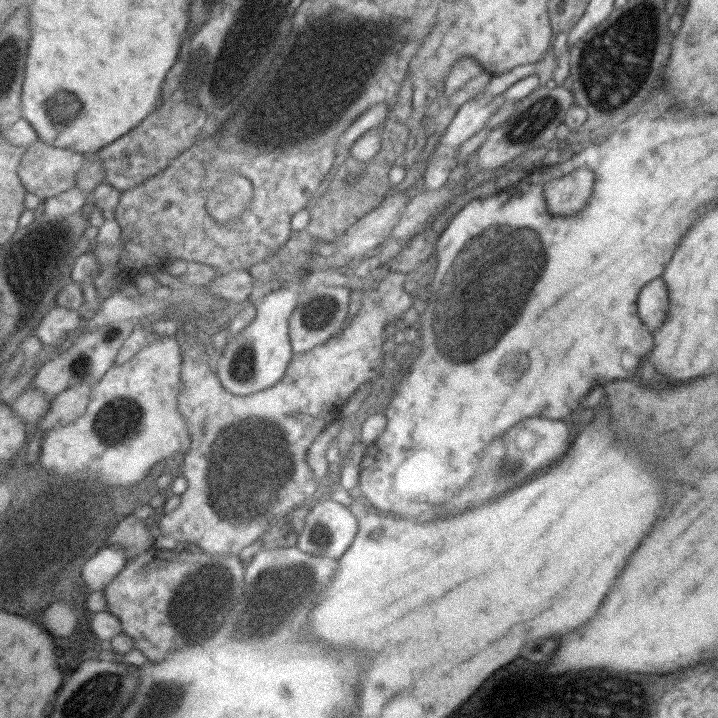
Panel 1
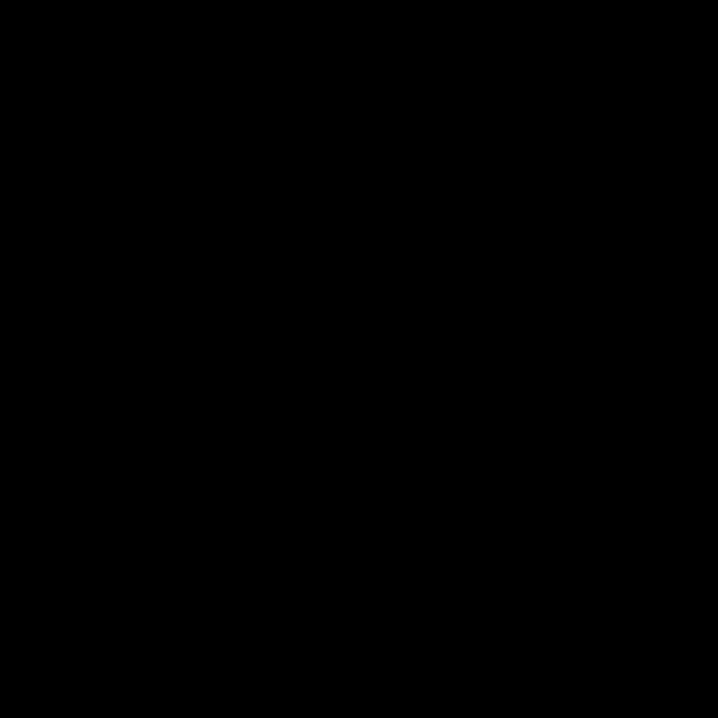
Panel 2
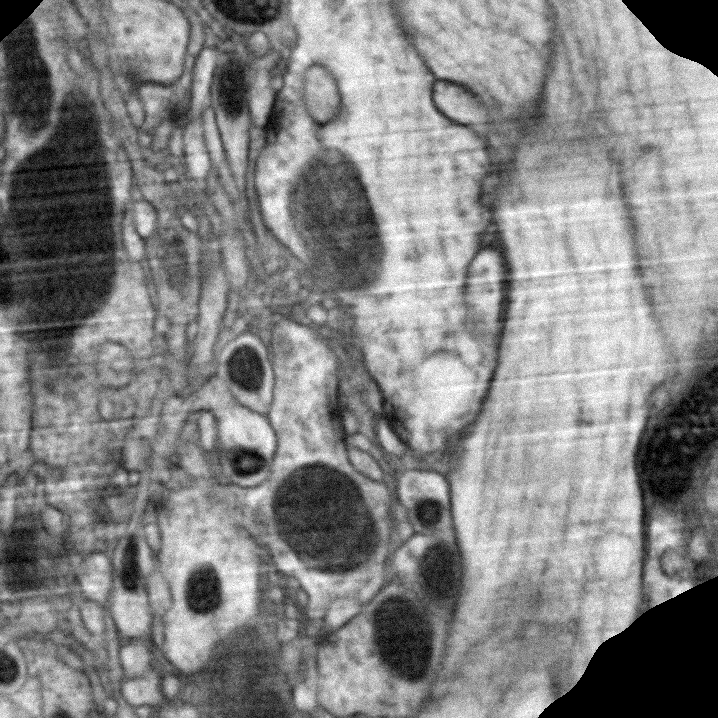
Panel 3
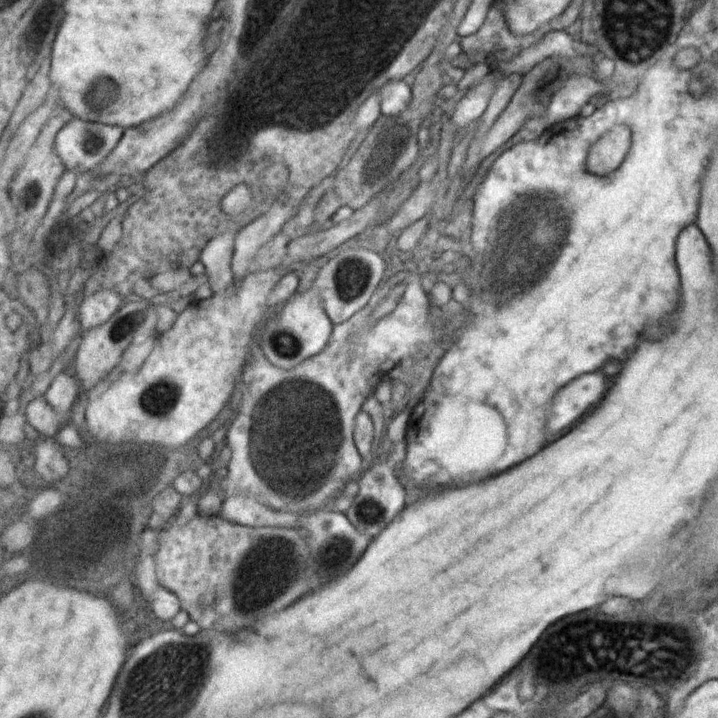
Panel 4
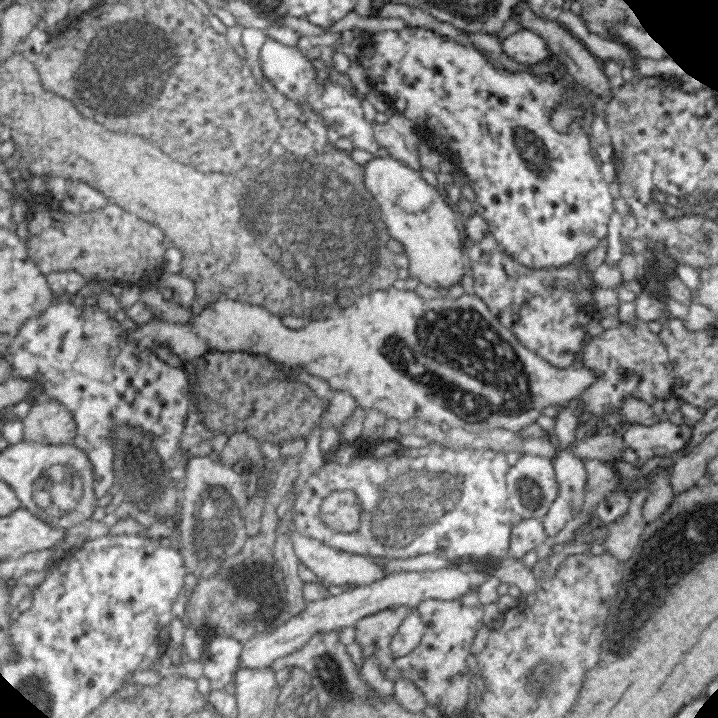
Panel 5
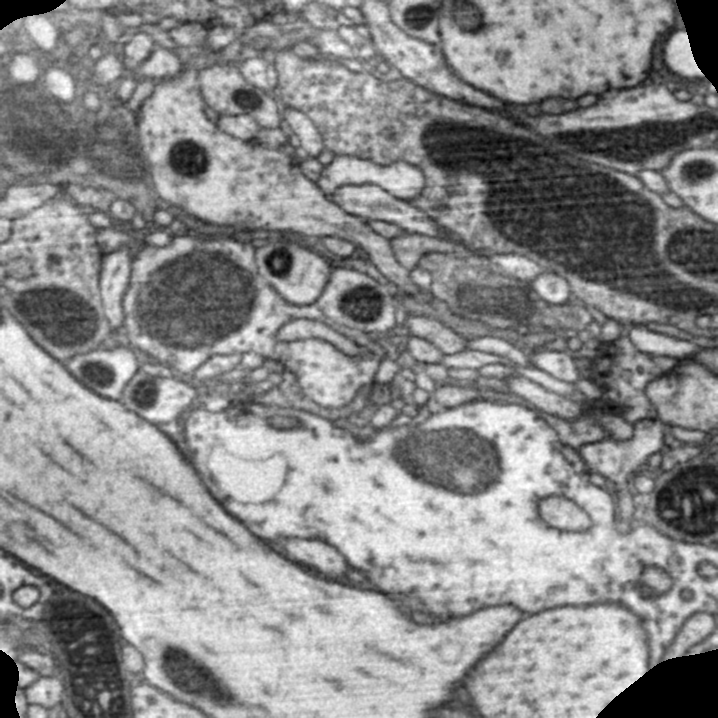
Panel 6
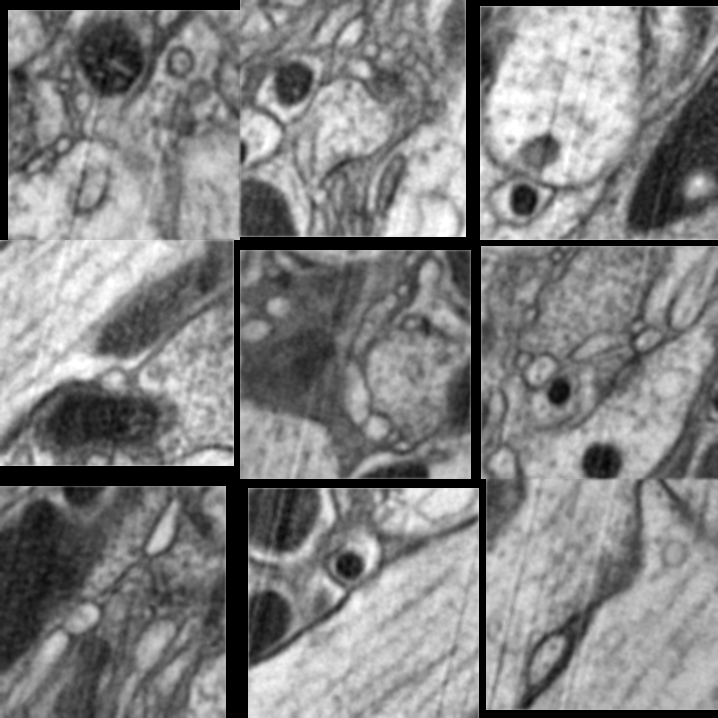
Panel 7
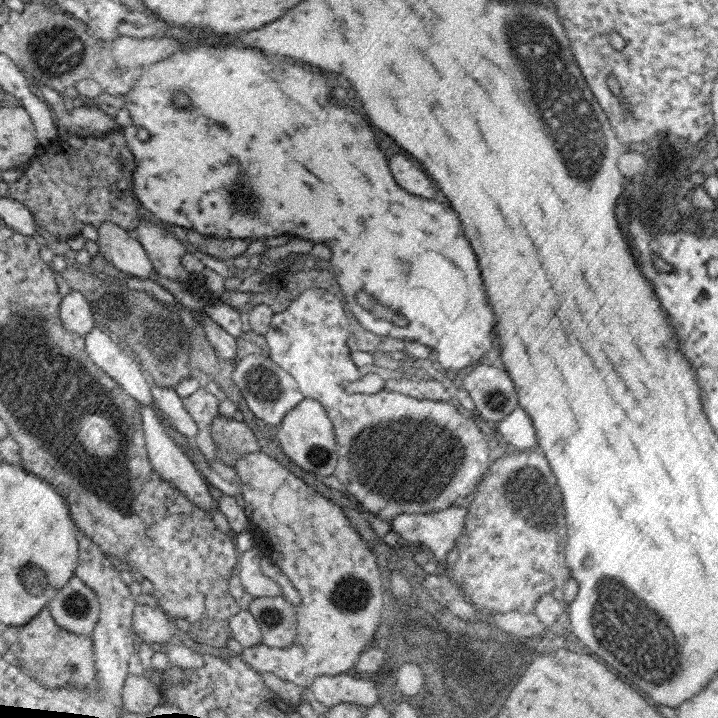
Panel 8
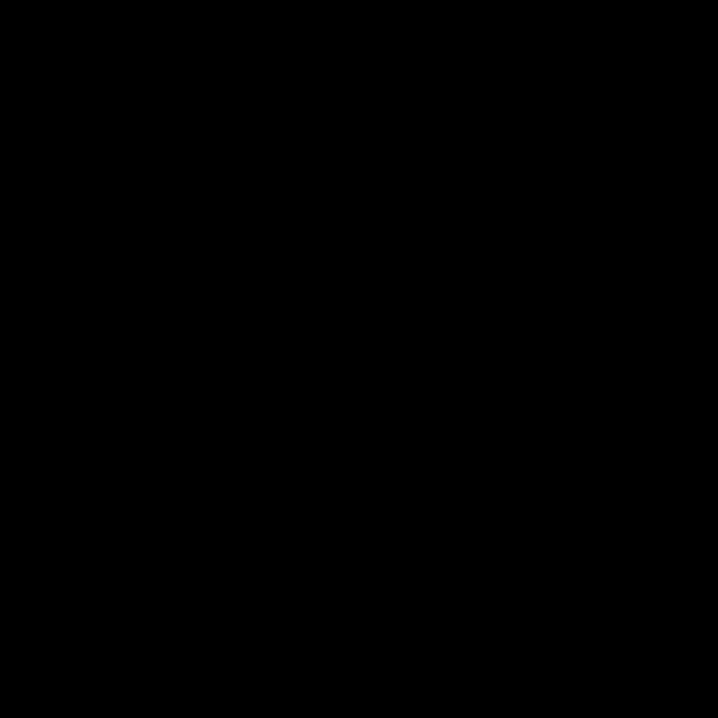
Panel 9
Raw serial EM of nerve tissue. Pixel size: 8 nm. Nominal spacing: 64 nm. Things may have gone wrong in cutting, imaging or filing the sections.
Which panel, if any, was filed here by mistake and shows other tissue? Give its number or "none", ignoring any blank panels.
5

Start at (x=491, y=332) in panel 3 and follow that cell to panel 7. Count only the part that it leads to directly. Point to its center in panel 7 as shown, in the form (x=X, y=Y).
(x=553, y=652)

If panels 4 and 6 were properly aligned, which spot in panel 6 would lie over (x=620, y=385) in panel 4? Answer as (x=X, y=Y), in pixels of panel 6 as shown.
(x=344, y=593)

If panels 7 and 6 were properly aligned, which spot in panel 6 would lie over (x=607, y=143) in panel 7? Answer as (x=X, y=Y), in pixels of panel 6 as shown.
(x=495, y=85)

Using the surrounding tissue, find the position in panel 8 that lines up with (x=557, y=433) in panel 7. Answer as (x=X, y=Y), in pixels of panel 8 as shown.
(x=308, y=628)

